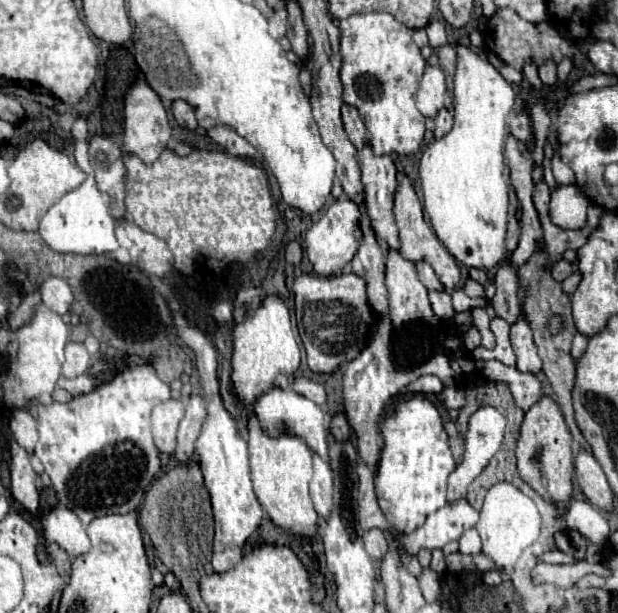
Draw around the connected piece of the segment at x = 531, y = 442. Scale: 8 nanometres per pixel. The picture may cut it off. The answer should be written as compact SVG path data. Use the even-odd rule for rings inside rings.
M542 397L526 413L516 445L516 457L518 457L518 473L522 481L526 481L546 501L558 503L564 509L572 495L572 475L574 475L572 435L566 429L562 411L554 401L554 397Z

